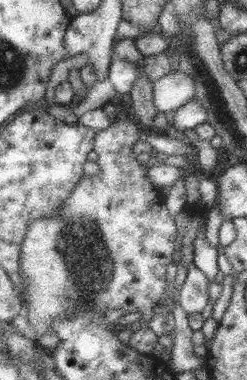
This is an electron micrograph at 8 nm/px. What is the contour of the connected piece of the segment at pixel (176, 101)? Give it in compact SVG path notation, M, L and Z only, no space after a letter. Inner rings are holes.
M170 71L152 83L152 96L158 113L175 112L193 99L193 80L185 72Z

